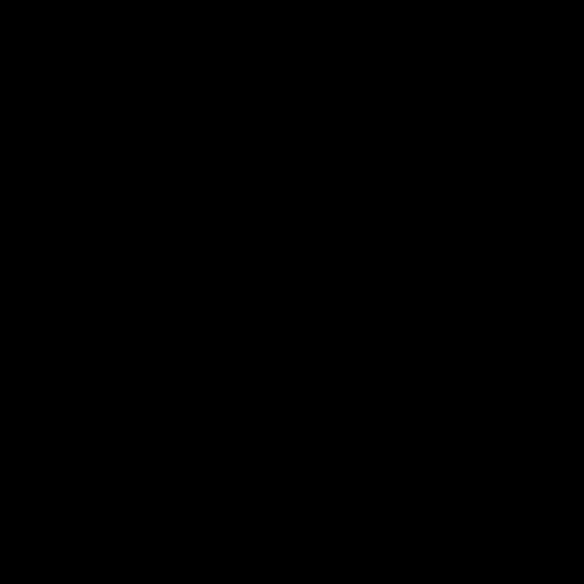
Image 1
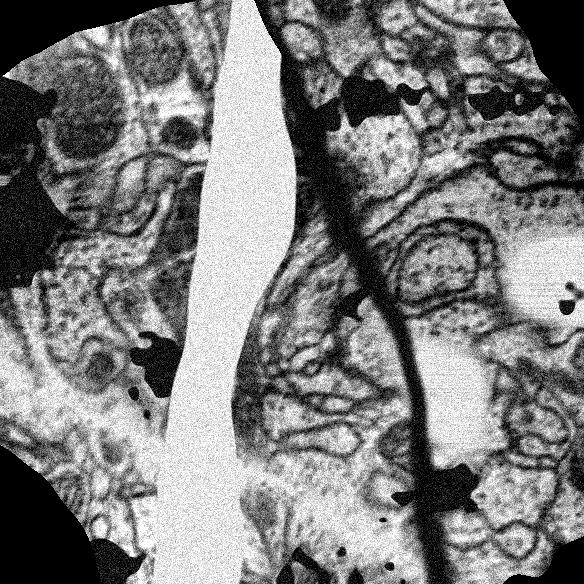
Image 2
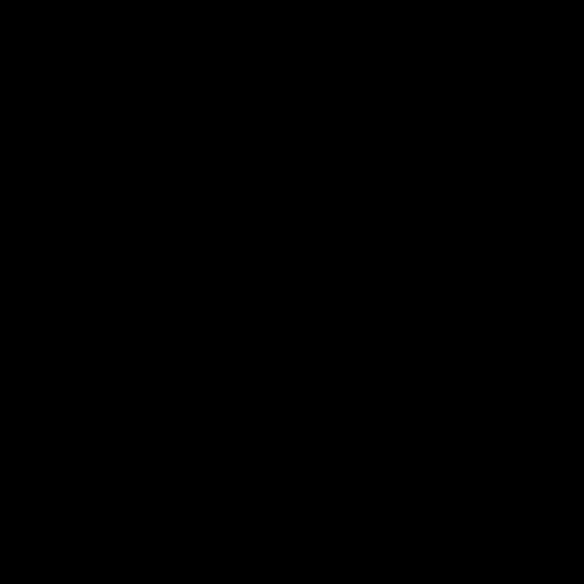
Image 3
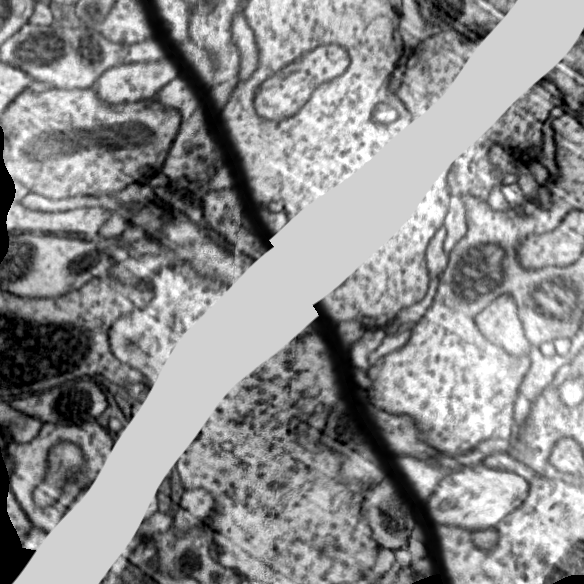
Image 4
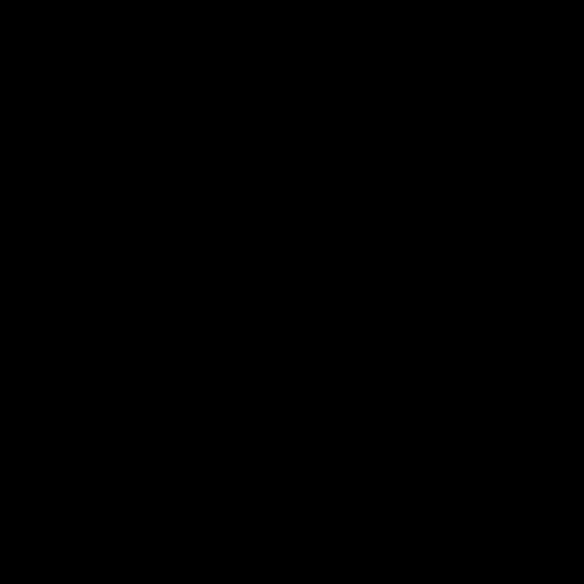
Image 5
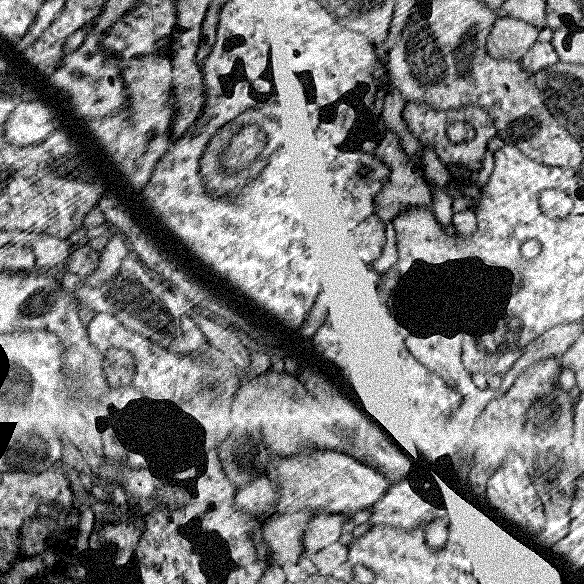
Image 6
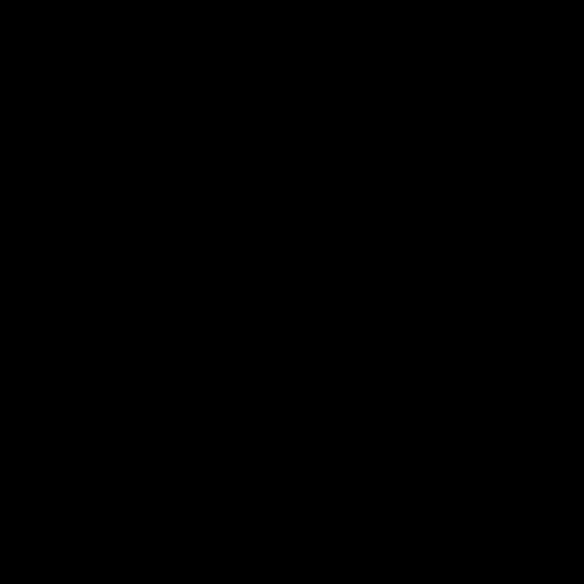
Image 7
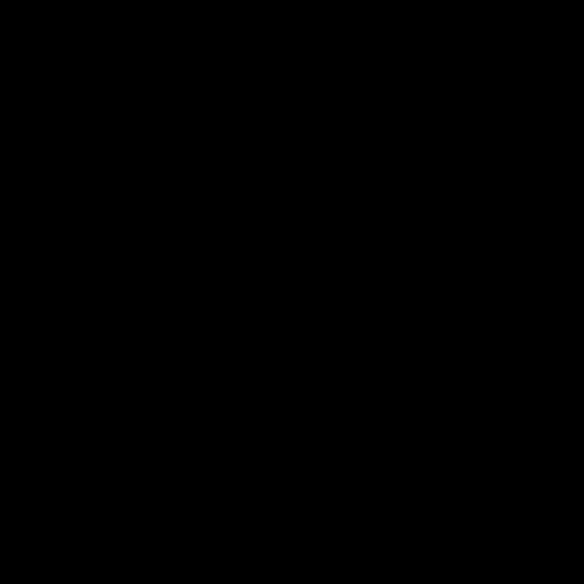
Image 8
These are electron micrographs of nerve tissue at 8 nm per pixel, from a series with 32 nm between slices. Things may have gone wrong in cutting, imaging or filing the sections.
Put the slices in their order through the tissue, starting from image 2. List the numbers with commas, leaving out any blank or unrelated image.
2, 6, 4

